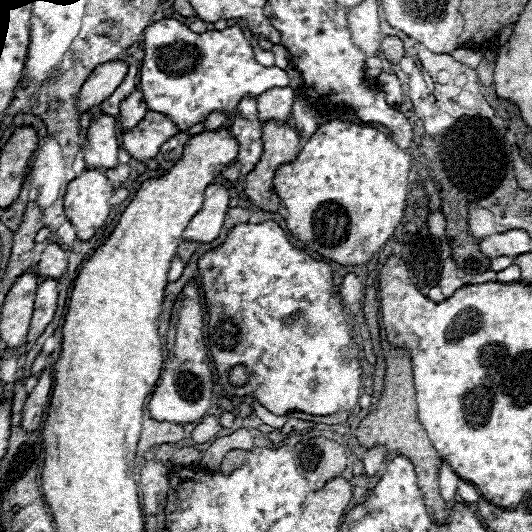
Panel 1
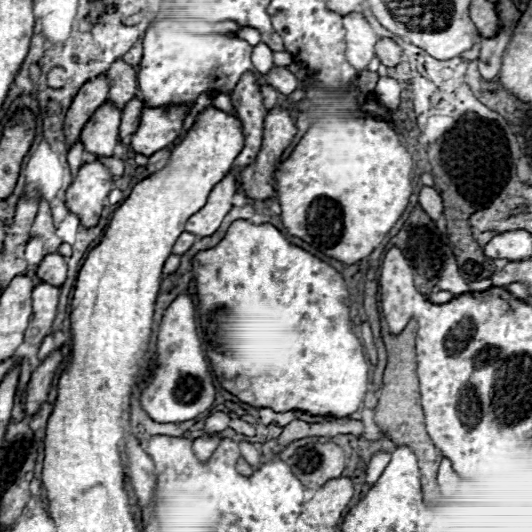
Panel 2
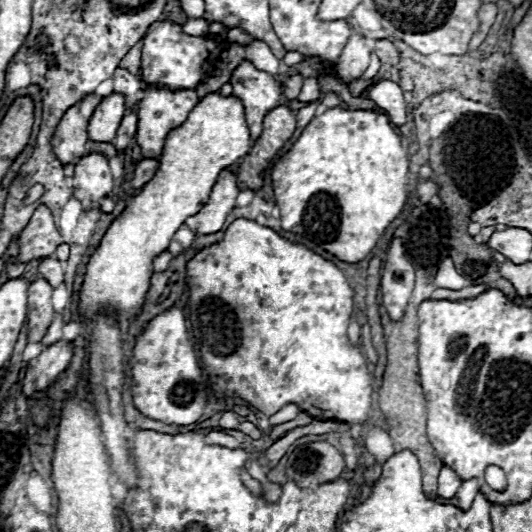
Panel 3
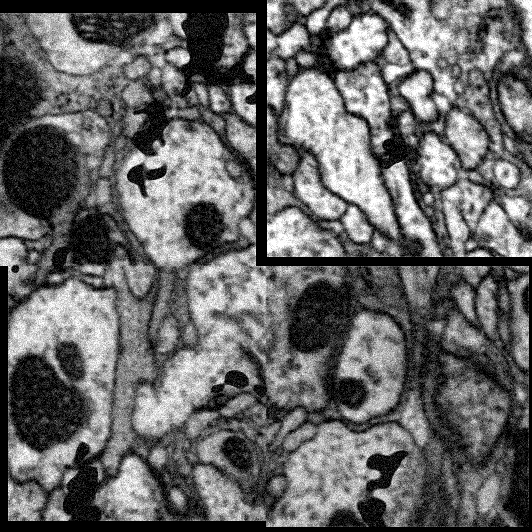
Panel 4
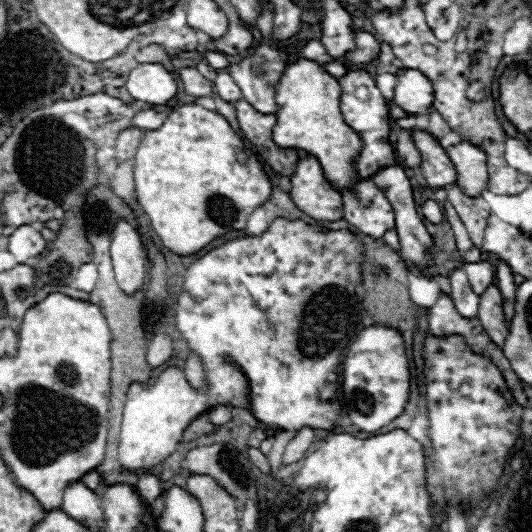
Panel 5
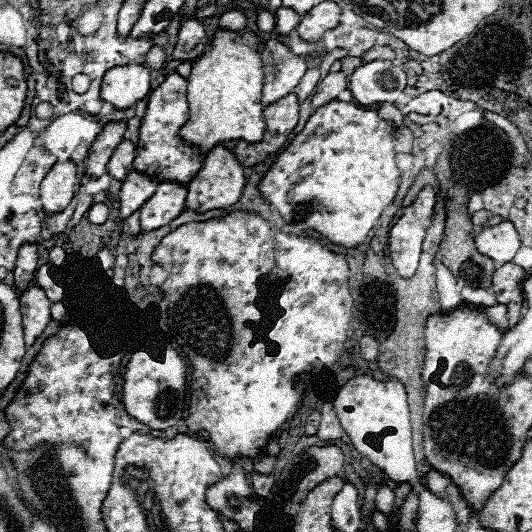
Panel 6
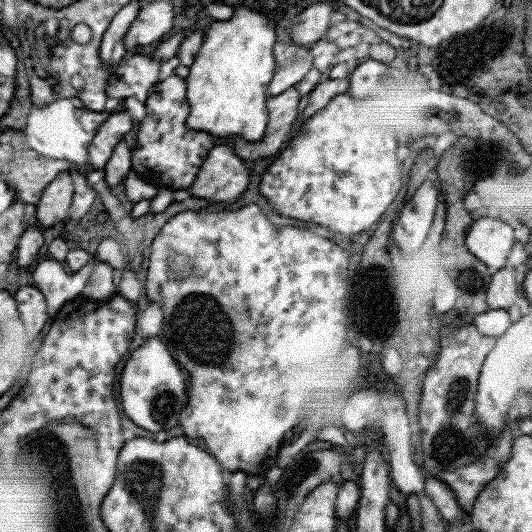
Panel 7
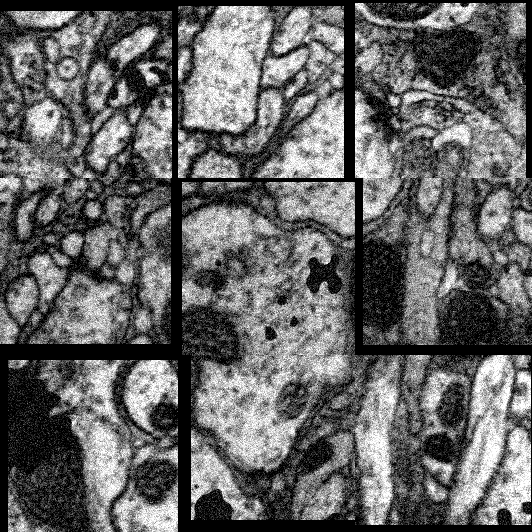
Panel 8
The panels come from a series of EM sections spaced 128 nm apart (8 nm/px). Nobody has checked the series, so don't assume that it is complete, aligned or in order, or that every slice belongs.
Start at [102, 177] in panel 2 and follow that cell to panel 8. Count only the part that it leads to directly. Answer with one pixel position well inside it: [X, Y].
[109, 143]

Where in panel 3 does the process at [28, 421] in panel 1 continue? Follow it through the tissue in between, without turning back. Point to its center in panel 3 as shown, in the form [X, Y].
[42, 373]

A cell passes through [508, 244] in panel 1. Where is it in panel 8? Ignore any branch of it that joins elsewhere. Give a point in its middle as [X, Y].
[495, 217]

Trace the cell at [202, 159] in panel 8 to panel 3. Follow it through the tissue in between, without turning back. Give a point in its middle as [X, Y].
[221, 203]

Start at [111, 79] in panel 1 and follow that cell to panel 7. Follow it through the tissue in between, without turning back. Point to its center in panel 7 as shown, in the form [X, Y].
[55, 203]

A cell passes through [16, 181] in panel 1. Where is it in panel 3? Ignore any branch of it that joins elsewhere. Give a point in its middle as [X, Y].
[14, 132]

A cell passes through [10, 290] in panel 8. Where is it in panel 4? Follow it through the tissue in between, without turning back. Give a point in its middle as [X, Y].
[487, 310]

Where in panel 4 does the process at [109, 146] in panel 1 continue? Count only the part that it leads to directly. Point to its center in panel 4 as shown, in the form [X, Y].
[417, 89]

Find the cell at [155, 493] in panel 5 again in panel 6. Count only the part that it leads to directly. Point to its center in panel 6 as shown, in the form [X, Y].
[385, 498]

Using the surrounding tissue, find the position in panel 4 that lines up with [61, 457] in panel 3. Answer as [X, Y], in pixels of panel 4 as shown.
[467, 451]

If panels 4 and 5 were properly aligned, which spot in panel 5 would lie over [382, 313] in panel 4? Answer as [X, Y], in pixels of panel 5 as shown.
[385, 319]

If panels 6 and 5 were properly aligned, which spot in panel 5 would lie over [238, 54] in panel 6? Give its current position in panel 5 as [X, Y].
[293, 54]

